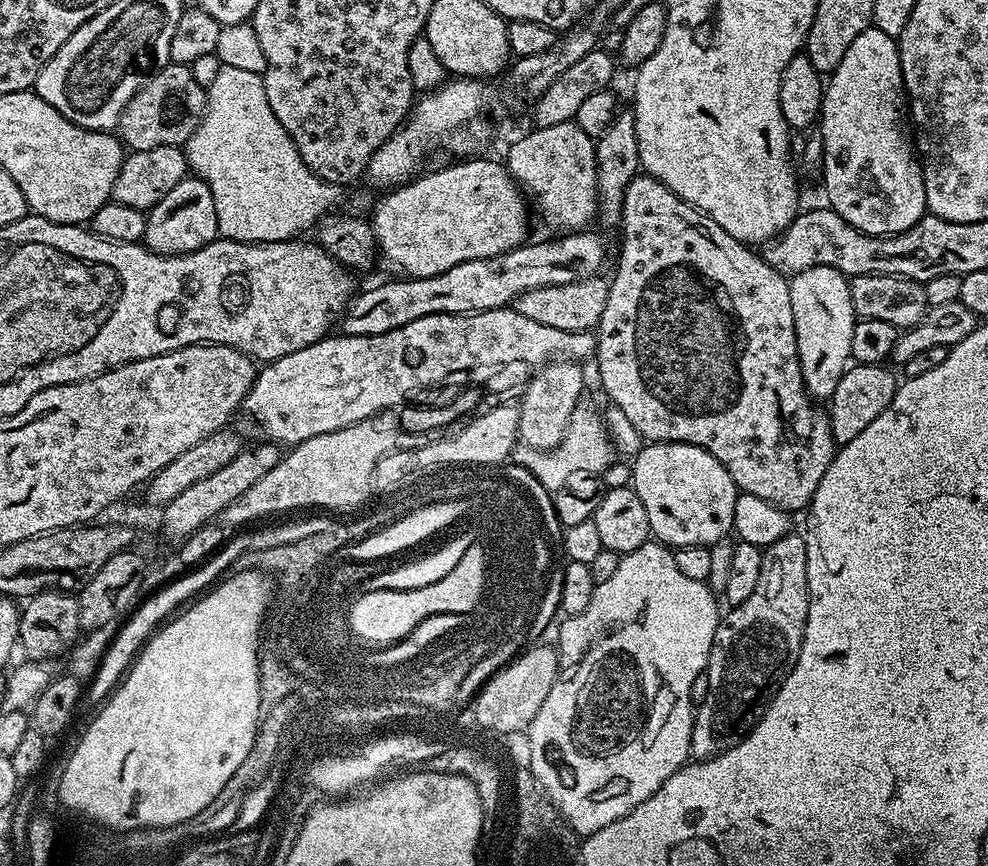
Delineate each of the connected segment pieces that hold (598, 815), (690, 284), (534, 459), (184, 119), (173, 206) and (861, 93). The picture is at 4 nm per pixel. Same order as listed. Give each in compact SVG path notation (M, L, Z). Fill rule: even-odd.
M649 542L638 546L638 550L623 553L618 570L614 570L613 576L596 585L594 598L590 598L590 606L586 606L582 614L567 617L560 628L560 673L556 676L554 686L550 686L550 694L546 694L546 702L542 702L542 710L538 710L536 728L532 728L532 756L536 756L536 766L531 773L554 805L555 811L562 817L563 823L567 826L569 824L580 838L593 836L598 830L602 830L602 826L610 826L610 822L618 822L618 818L630 814L630 810L644 804L646 798L653 796L666 782L666 778L670 778L690 760L694 719L691 686L694 678L706 672L714 634L722 619L722 608L716 605L717 593L703 580L686 578L686 574L678 570L678 562L674 562L672 554L671 547L659 542Z
M638 174L624 191L624 210L622 213L622 229L624 228L624 245L620 248L620 265L616 268L616 277L611 277L606 298L606 310L602 310L602 318L596 332L596 351L594 361L600 371L600 384L604 392L616 403L616 408L628 419L628 424L648 442L665 444L666 442L682 442L702 446L734 478L737 489L746 494L754 494L754 498L762 498L762 502L772 504L775 508L789 514L807 509L814 498L814 490L818 490L818 482L822 482L822 474L830 466L836 456L838 445L832 436L827 411L808 395L802 382L802 370L798 362L798 346L794 334L794 310L790 310L790 290L788 280L783 272L774 270L759 251L743 244L738 238L726 234L714 218L699 212L690 206L678 194L674 194L662 182L653 176Z
M581 402L577 404L574 414L570 414L566 434L557 448L552 448L549 452L539 452L517 443L512 450L511 459L526 470L530 470L530 474L534 474L538 482L542 482L547 492L555 494L562 486L562 482L566 482L570 474L578 474L578 470L607 473L607 468L616 460L616 448L608 437L608 428L604 425L603 418L587 402Z
M169 64L160 72L155 72L136 91L134 98L122 110L118 125L118 136L125 149L154 150L154 146L184 146L198 130L204 108L208 104L205 88L198 86L191 67L186 64Z
M195 174L184 177L162 202L158 202L147 213L148 221L144 231L143 245L151 252L163 256L181 256L187 252L206 246L218 236L218 214L214 210L214 198L210 194L210 186Z
M870 26L866 30L862 30L862 34L858 34L858 38L854 38L854 42L850 42L850 47L846 50L846 55L842 57L842 62L838 62L838 66L827 77L824 101L820 107L818 117L818 133L824 139L822 179L824 178L824 192L828 195L827 203L842 219L850 222L850 226L854 226L871 236L897 236L899 232L905 232L913 228L928 212L924 169L916 150L913 133L910 131L910 113L906 103L902 66L900 65L900 46L890 34L882 34L882 30Z

